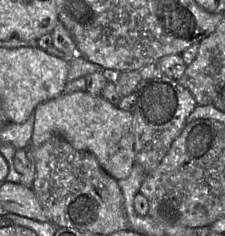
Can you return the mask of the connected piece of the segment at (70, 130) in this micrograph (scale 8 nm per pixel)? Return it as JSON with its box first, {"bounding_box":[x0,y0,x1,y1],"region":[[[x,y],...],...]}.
{"bounding_box":[30,91,135,180],"region":[[[76,91],[40,103],[34,110],[35,122],[30,147],[36,148],[54,135],[64,138],[78,151],[93,154],[103,170],[115,180],[126,179],[135,164],[132,112],[120,110],[102,95]]]}

